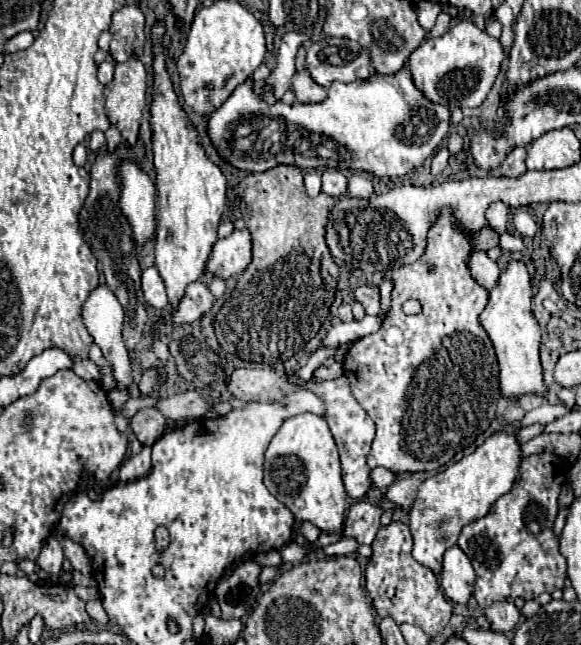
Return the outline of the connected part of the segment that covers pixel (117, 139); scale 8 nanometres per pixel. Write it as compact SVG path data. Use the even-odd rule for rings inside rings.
M111 126L107 132L105 132L105 138L107 138L107 150L109 152L115 152L121 144L123 144L123 138L119 134L119 130L115 126Z

